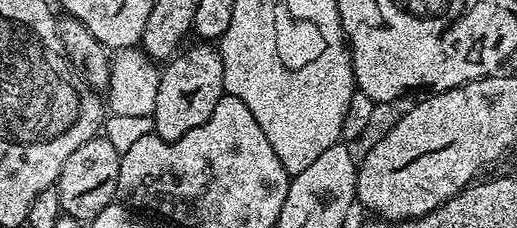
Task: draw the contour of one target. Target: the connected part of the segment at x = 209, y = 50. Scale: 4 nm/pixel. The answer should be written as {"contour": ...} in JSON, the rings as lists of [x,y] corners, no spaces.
{"contour":[[[192,47],[188,52],[177,54],[167,64],[168,67],[159,72],[157,103],[154,114],[154,134],[160,139],[178,141],[178,137],[186,137],[190,129],[198,129],[206,121],[210,121],[210,113],[214,113],[214,105],[225,95],[224,66],[219,50],[212,47]]]}

